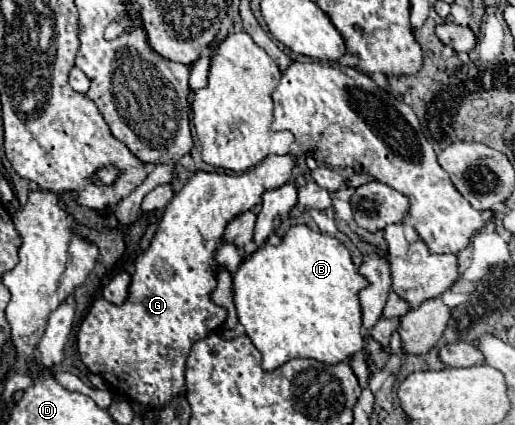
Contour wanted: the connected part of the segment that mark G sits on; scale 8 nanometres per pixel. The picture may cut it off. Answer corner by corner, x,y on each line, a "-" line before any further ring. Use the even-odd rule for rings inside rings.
267,156
263,162
253,166
251,170
233,176
233,174
209,174
197,172
167,204
163,218
157,226
157,232
149,244
149,248
137,256
135,274
131,276
129,296
117,306
103,298
93,300
85,320
81,322
77,334
77,352
81,362
89,372
99,374
113,394
125,396
127,400
135,400
143,406
165,408
173,398
185,396
185,360
191,346
215,332
227,320
227,310
217,306
211,300
213,290
217,288
217,262
215,252
223,244
227,224
239,214
255,208
261,202
261,194
265,192
263,178
273,178
273,188
283,186
291,178
295,168
295,158
285,156

